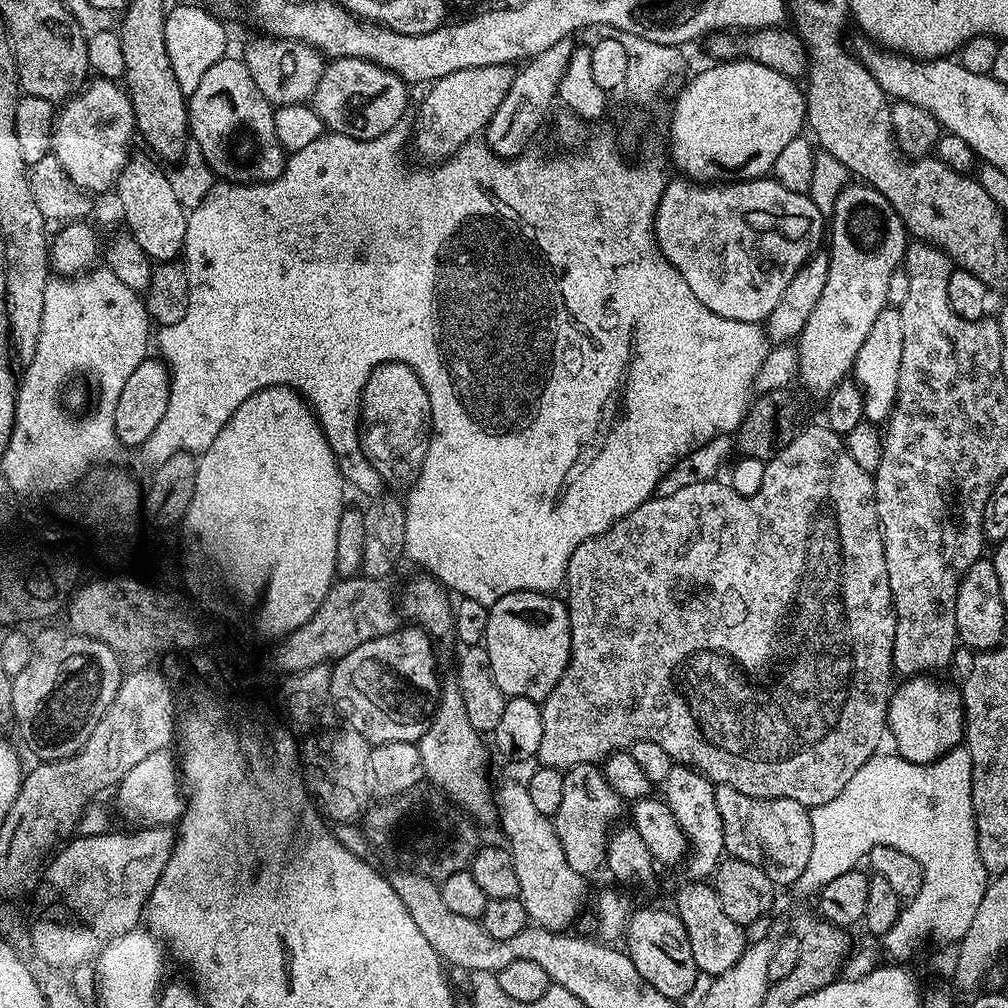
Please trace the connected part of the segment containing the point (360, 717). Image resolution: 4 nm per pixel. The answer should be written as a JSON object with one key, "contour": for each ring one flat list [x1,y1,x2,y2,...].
{"contour":[[400,626,396,631,386,634,384,637,376,637,373,640,362,642,360,646,352,650,340,660,335,661,332,668,332,695,333,701,341,700,344,705,340,712,345,716,347,727,361,732,369,742,375,746,389,744,390,742,418,742,426,734,426,730,432,725,432,717,437,704,440,703,441,685,436,685,436,652,432,649,433,637,425,629,419,626]]}

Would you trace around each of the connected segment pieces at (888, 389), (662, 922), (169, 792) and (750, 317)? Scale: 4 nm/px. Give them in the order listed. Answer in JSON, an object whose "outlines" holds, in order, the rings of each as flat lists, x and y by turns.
{"outlines":[[[886,306,878,314,878,319,866,334,866,342,862,342,862,350,852,363,851,375,860,386,864,396,863,419,877,426,883,425,892,415,898,394,898,370,902,366,902,318,899,307]],[[640,908,628,917,626,929,626,951,634,962,638,974,650,982,660,994,666,994,671,1000,683,1001,683,996,692,992,698,973,694,962,694,950,690,950,690,934,682,926,682,918,675,911,664,908]],[[163,750,150,754,148,758,143,758,142,762,134,766,114,788,116,808,132,823,132,826,143,829,160,825,175,825,180,815,184,813,186,796,177,776,177,765,174,760,172,764,170,753,171,751]],[[687,178,669,179,664,186,662,202,656,211,656,237,660,253,686,278,694,298,722,318,760,324,778,306,778,298,790,286,790,278,808,261,816,244,826,236,826,216,811,200,811,195,786,190,776,178,720,182,713,186]]]}

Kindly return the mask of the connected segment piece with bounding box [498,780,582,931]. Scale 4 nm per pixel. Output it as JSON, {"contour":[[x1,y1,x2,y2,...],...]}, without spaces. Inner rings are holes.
{"contour":[[508,780,498,788,498,812,504,816,504,832,508,835,507,847,512,854,514,868,518,870,518,886,520,887,519,899,526,906,529,919,535,924,554,931,565,931,580,910,582,896,580,894,581,873,575,872,569,864,564,863,562,842,556,833,556,825,547,816,534,807,530,802,530,794,523,783,515,784]]}

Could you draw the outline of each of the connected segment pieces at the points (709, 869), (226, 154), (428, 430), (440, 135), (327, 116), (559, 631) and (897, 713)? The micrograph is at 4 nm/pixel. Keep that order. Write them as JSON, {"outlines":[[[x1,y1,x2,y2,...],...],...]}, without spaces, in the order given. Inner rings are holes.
{"outlines":[[[673,766,670,778,662,785,662,798,670,806,674,818,680,823,680,829,688,837,691,845,687,857,689,877,708,878,716,871,716,865,725,855,724,835,722,834,722,814,718,814,716,789,707,776,701,776,694,768]],[[228,54,206,70,198,90,188,96,188,127,206,162,225,181,255,184,277,180,284,173,286,153,274,128,274,106,254,86,243,59]],[[384,356,384,360,370,365,364,384,360,384,360,396,356,396,356,444,360,444,360,456,372,468,374,482,372,488,360,484,355,491,374,506,381,502,403,508,412,504,412,492,424,480,424,468,428,468,428,456,432,456,432,444,436,444,432,391,416,364,400,360,400,356]],[[494,64,489,68,467,68,435,81,427,89,416,120,416,148,428,162,443,162,463,144,475,141,485,131,502,98,510,90,516,72,511,64]],[[338,56,325,67,310,103,328,132,373,140,401,123,408,108,408,91,409,85,402,77,380,65,362,58]],[[511,592,498,598,498,602,489,607,482,644,490,654,494,682,498,682,505,697,521,696,543,702,564,677,568,660,572,657,572,623,568,617,567,603,556,598,555,595,542,592]],[[921,674,909,677,899,683,891,693,888,706,888,722,886,725,889,737,893,738,895,753,912,764,930,764,945,755,950,749,957,747,964,737,964,702,961,691,940,684,933,677]]]}

